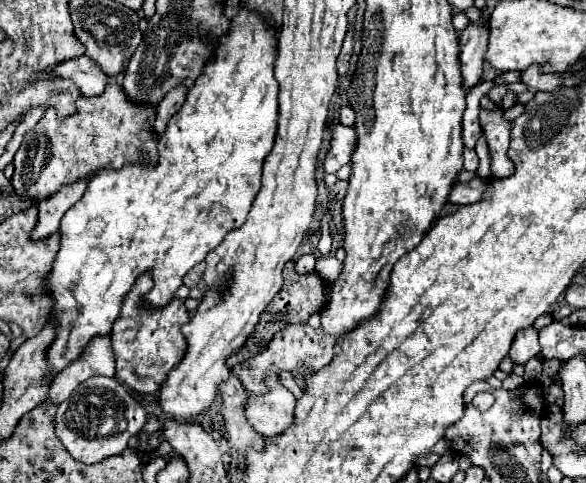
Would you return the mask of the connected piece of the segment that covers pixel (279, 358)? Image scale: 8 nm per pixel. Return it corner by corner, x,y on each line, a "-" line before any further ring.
305,324
305,326
289,326
289,328
281,330
281,332
277,332
273,336
273,340
269,342
269,346
261,354
249,358
249,362
237,364
231,372
233,372
235,378
241,380
241,384
245,386
247,392
265,394
269,390
267,384
265,384
269,374
279,376
283,370
287,370
291,374
295,374
299,370
313,374
313,372
321,370
327,362
331,362
331,358
335,354
335,342
337,340
329,338
329,334
325,334
321,328
313,330
309,324

